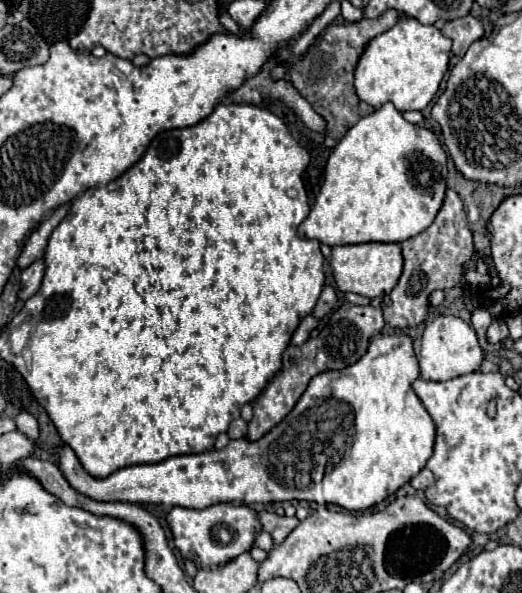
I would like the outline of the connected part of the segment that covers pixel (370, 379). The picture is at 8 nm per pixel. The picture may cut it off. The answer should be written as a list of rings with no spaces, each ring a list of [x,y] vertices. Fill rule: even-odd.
[[[375,334],[367,352],[343,370],[317,374],[297,406],[269,434],[257,442],[245,438],[231,440],[223,450],[173,456],[159,464],[127,466],[107,478],[93,478],[85,472],[75,452],[65,446],[59,452],[59,468],[67,482],[81,494],[101,502],[141,502],[169,504],[183,508],[207,508],[219,502],[253,504],[306,500],[318,504],[336,504],[345,510],[367,510],[409,482],[427,464],[435,444],[435,424],[413,392],[411,384],[419,378],[419,360],[413,340],[407,334]]]

